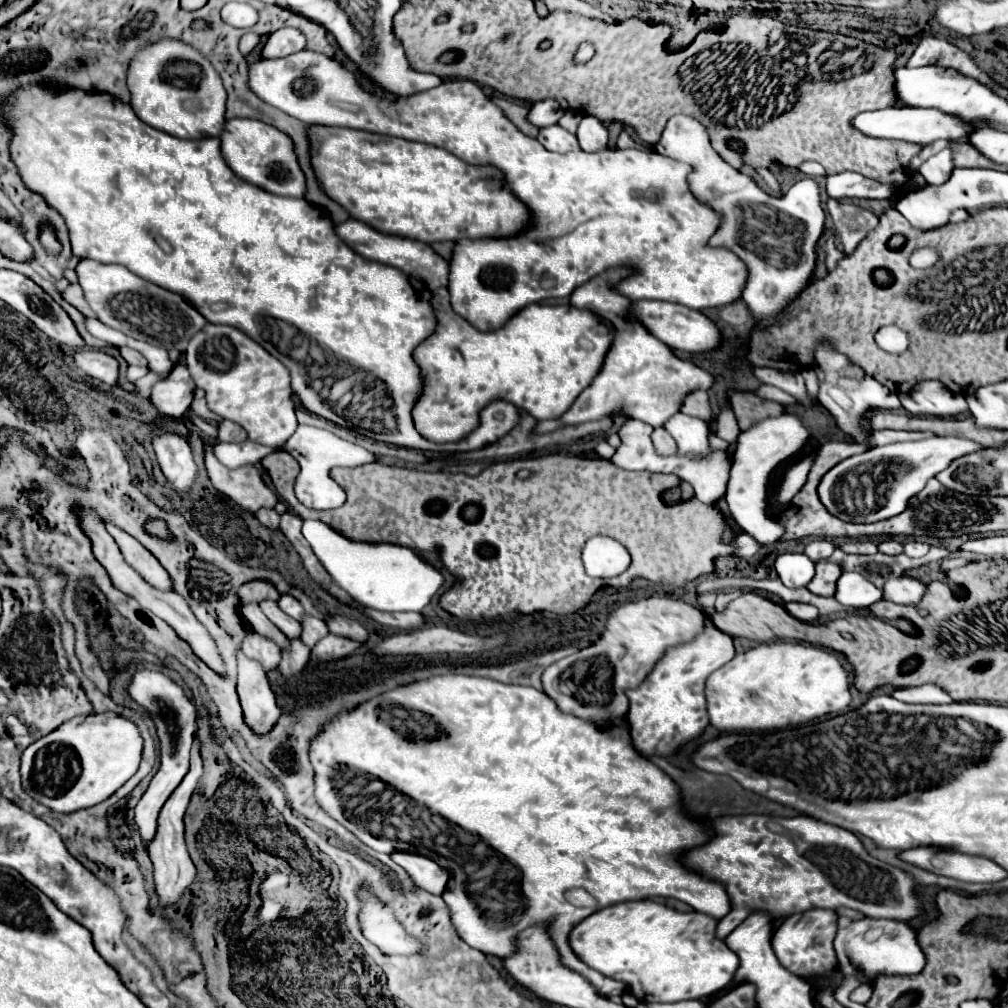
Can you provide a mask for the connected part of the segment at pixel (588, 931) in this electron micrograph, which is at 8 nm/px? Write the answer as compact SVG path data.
M626 901L600 909L570 931L576 957L602 975L622 981L638 1001L676 1003L702 999L724 989L738 967L738 957L716 939L716 923L702 913L678 913L666 905Z

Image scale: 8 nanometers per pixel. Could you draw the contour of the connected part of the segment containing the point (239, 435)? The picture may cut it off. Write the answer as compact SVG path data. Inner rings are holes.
M222 421L218 425L218 441L244 441L246 439L246 431L234 423L234 421Z

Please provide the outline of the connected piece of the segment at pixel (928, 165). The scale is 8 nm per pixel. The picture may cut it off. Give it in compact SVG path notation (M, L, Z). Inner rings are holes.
M952 149L940 151L940 155L928 159L928 161L922 163L922 167L920 167L920 175L922 175L922 177L926 179L926 183L930 183L930 185L944 185L952 171L954 171Z

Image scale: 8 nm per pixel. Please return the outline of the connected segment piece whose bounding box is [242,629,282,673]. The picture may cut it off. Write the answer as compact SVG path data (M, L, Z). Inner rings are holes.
M248 629L248 635L246 635L244 645L242 645L242 651L252 661L258 661L262 665L262 669L266 669L266 673L270 673L270 671L280 667L280 661L282 661L280 649L272 641L264 639L262 635L258 635L252 629Z

